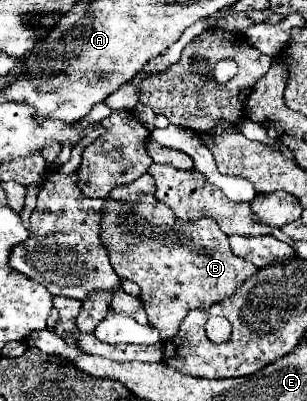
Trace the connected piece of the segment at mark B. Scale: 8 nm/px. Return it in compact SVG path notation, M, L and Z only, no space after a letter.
M103 201L101 239L109 251L111 265L121 279L131 279L141 287L141 301L149 323L159 329L161 341L171 339L191 309L207 309L239 291L259 267L233 255L227 235L215 219L201 217L183 221L165 203L123 207L123 203Z

